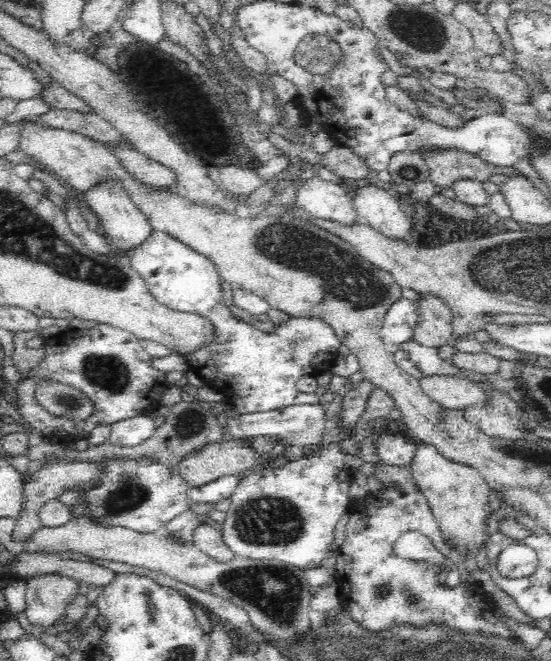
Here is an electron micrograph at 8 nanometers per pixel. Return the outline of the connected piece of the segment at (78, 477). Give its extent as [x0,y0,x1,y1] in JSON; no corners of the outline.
[12,460,106,542]

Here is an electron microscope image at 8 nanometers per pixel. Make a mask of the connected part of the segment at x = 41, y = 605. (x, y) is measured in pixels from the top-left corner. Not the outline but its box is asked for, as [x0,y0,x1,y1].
[24,574,78,630]

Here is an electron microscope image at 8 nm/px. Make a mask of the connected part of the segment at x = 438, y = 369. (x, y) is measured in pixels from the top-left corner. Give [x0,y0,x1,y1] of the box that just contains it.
[399,340,464,378]

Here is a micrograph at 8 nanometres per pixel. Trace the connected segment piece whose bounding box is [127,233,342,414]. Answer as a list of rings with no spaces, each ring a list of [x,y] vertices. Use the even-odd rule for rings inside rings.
[[[154,233],[151,239],[136,252],[129,253],[127,257],[131,268],[134,268],[140,277],[146,280],[150,293],[158,303],[167,308],[179,311],[196,313],[210,319],[216,327],[217,340],[214,344],[202,348],[190,354],[187,359],[189,371],[195,373],[213,388],[216,388],[226,396],[231,407],[240,413],[268,412],[290,405],[319,404],[318,398],[312,393],[302,393],[296,389],[295,384],[302,376],[318,377],[331,367],[338,355],[338,347],[342,341],[337,337],[333,328],[320,318],[290,317],[288,321],[276,325],[270,333],[260,331],[251,325],[232,315],[222,298],[223,291],[220,286],[220,276],[216,266],[203,255],[184,247],[180,242],[164,233]]]

